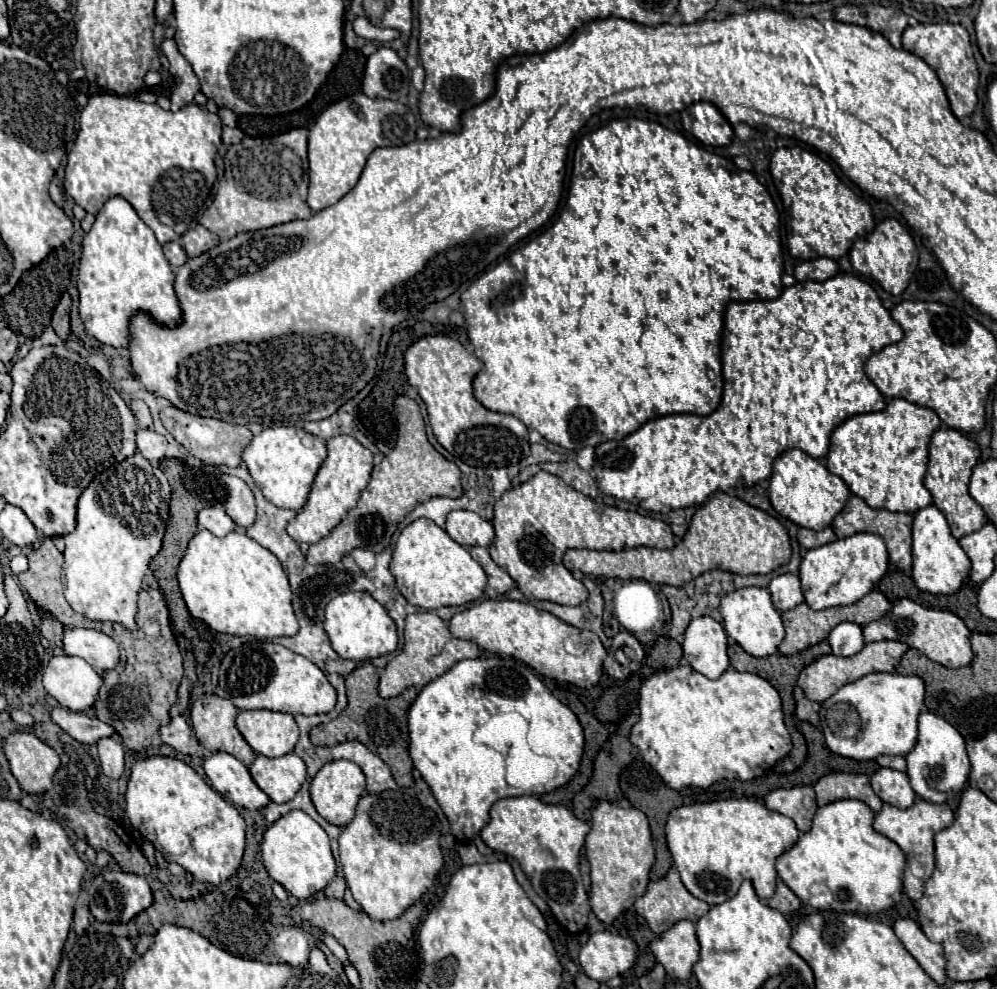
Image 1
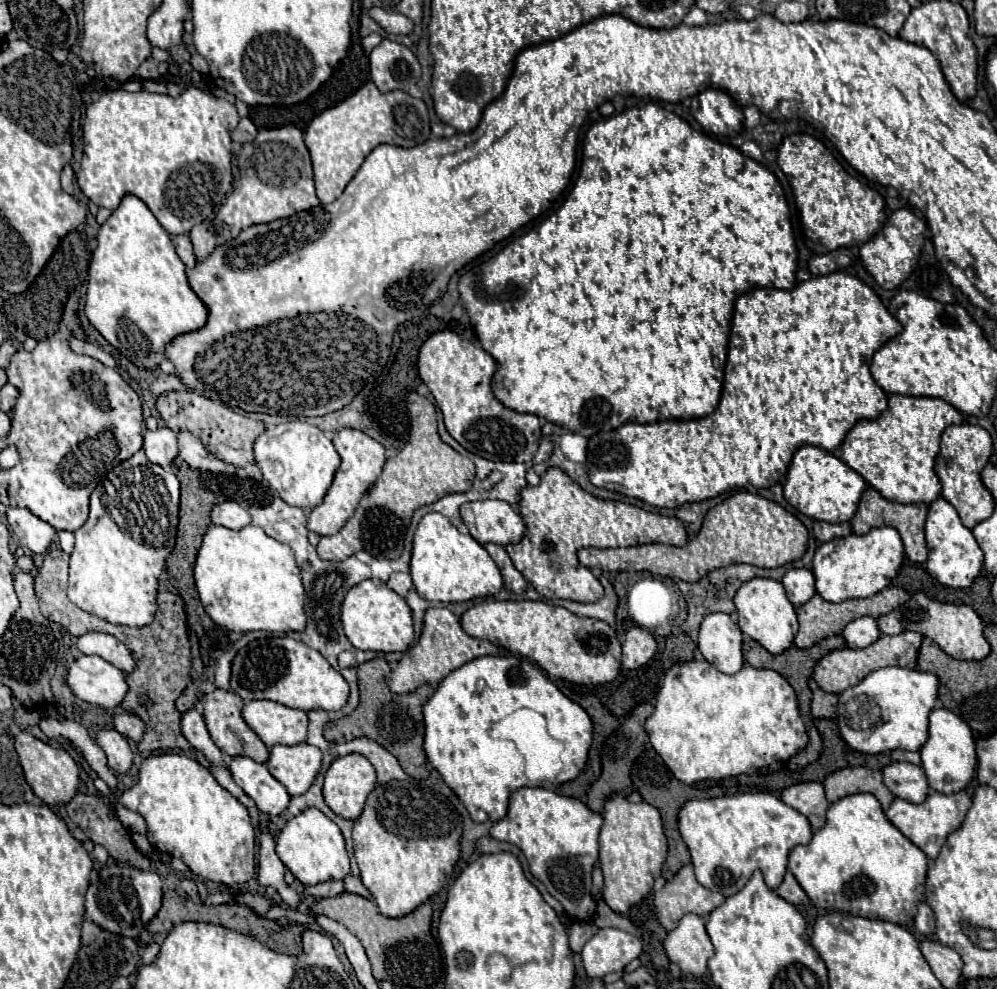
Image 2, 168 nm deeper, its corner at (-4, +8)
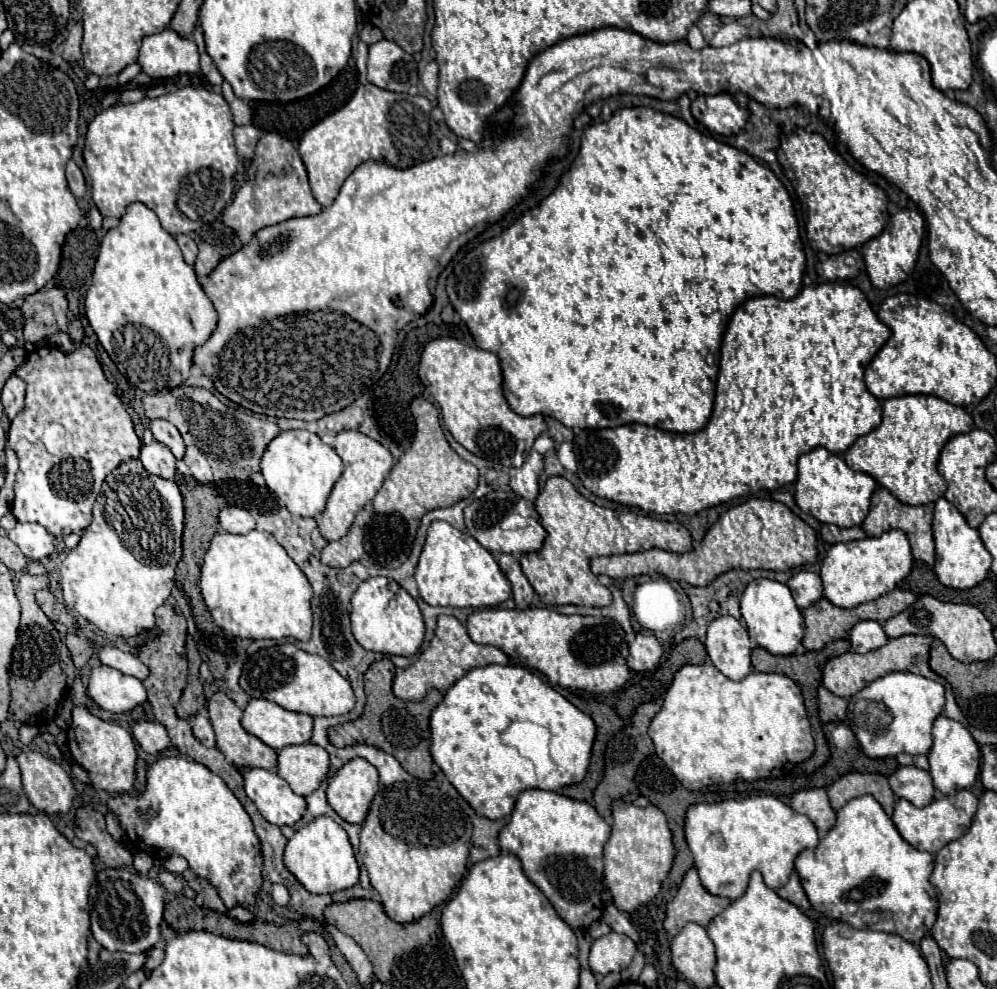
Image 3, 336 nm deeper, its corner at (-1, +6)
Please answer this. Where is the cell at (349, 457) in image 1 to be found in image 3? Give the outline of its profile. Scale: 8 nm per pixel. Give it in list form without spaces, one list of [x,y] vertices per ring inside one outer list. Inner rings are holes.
[[[341,431],[335,439],[335,451],[343,459],[345,471],[335,483],[331,497],[327,501],[325,511],[319,517],[319,531],[327,541],[335,541],[347,535],[355,515],[375,497],[381,489],[385,477],[393,469],[393,455],[375,439],[359,433],[359,431]]]

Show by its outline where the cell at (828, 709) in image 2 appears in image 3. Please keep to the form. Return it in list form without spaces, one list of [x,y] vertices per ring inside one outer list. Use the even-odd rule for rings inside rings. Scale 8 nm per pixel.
[[[819,687],[819,717],[823,723],[839,723],[847,717],[847,699],[833,695],[825,687]]]

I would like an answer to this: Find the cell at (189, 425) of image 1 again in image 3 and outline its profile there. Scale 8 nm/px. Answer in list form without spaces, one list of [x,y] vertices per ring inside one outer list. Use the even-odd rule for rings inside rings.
[[[181,385],[175,391],[165,391],[159,395],[143,395],[141,399],[145,415],[149,419],[165,419],[173,423],[183,441],[185,441],[185,457],[191,477],[205,483],[219,481],[247,481],[253,473],[259,471],[259,461],[271,443],[279,435],[279,425],[267,419],[259,419],[253,413],[245,413],[239,409],[231,409],[221,403],[211,391],[203,387],[187,387]]]

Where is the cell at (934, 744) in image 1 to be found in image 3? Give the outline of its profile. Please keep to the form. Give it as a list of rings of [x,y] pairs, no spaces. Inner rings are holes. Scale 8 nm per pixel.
[[[941,715],[935,719],[933,725],[933,747],[929,751],[929,773],[933,777],[935,787],[945,795],[955,795],[961,789],[969,789],[979,775],[981,767],[981,751],[975,743],[973,735],[957,721]]]

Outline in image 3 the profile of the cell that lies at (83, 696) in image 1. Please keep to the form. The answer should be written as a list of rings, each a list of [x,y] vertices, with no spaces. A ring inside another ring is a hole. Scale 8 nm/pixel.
[[[97,667],[89,677],[89,695],[111,713],[129,713],[147,701],[147,689],[137,677],[123,675],[111,667]]]

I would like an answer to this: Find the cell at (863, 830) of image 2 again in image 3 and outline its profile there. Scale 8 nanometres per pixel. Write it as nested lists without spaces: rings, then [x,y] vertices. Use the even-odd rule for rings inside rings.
[[[863,795],[847,801],[847,805],[837,811],[837,825],[827,833],[825,839],[821,839],[815,849],[805,849],[797,857],[795,869],[801,877],[809,903],[825,917],[845,921],[857,929],[869,927],[885,933],[895,933],[905,941],[917,945],[927,933],[931,933],[937,919],[937,891],[929,883],[933,863],[935,861],[931,853],[911,847],[899,835],[897,827],[873,795]],[[865,911],[873,911],[873,919],[863,919]]]

